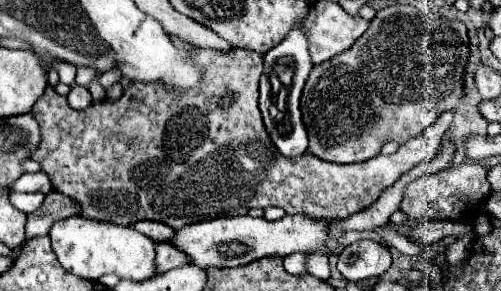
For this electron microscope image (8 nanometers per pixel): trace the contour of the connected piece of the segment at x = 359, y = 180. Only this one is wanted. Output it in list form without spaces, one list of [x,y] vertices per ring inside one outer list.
[[[170,36],[170,40],[204,70],[198,86],[186,90],[166,90],[164,84],[156,82],[130,82],[118,100],[106,98],[102,102],[92,102],[84,110],[70,108],[66,96],[58,96],[54,88],[48,86],[32,108],[42,134],[42,142],[32,158],[38,160],[42,170],[50,176],[54,190],[76,198],[76,202],[82,206],[80,216],[84,218],[104,220],[120,226],[130,226],[138,220],[156,220],[168,224],[170,228],[180,228],[214,218],[244,216],[250,208],[278,206],[286,214],[304,214],[308,218],[312,216],[312,220],[342,220],[372,206],[378,196],[402,174],[420,162],[430,160],[430,152],[438,150],[440,140],[454,118],[448,110],[422,134],[400,144],[398,152],[390,156],[378,154],[360,164],[332,164],[312,154],[286,158],[276,152],[276,146],[272,144],[258,110],[262,54],[240,48],[198,48],[178,36]]]

